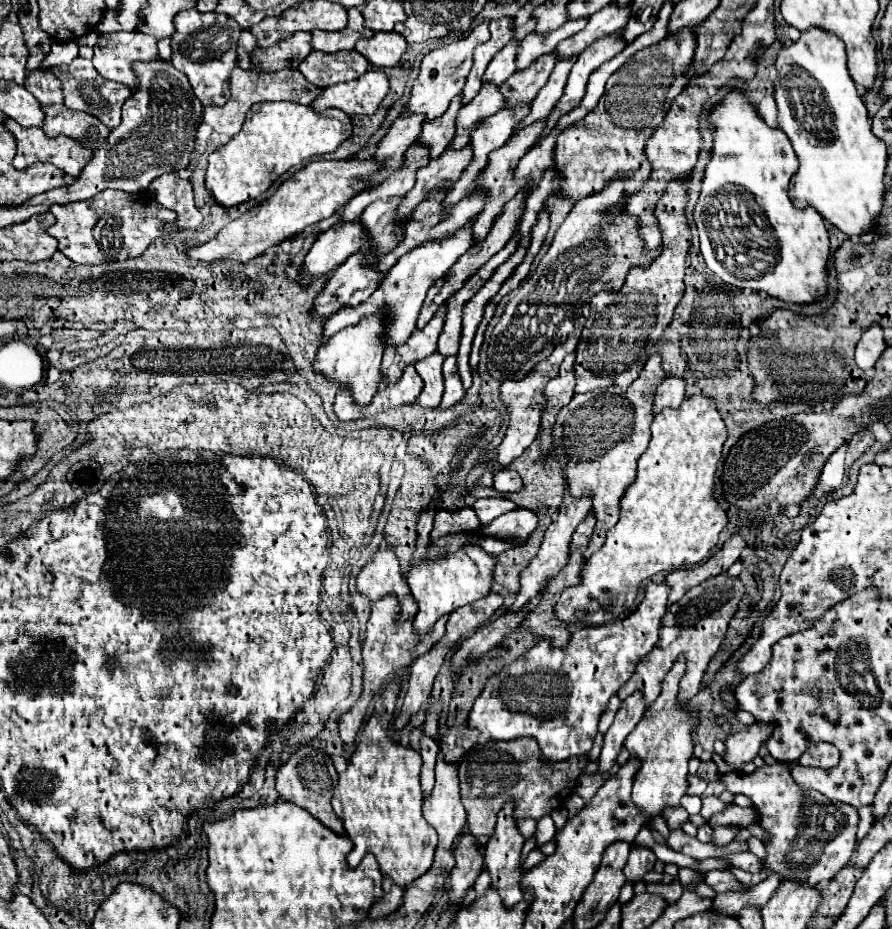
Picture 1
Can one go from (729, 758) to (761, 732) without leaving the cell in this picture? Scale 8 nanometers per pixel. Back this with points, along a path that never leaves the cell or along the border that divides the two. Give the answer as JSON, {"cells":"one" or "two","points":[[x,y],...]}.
{"cells":"one","points":[[745,743]]}

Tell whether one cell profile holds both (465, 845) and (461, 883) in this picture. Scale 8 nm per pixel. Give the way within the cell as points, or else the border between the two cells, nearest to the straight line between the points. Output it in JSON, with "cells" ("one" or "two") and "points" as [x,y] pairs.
{"cells":"one","points":[[460,873]]}

